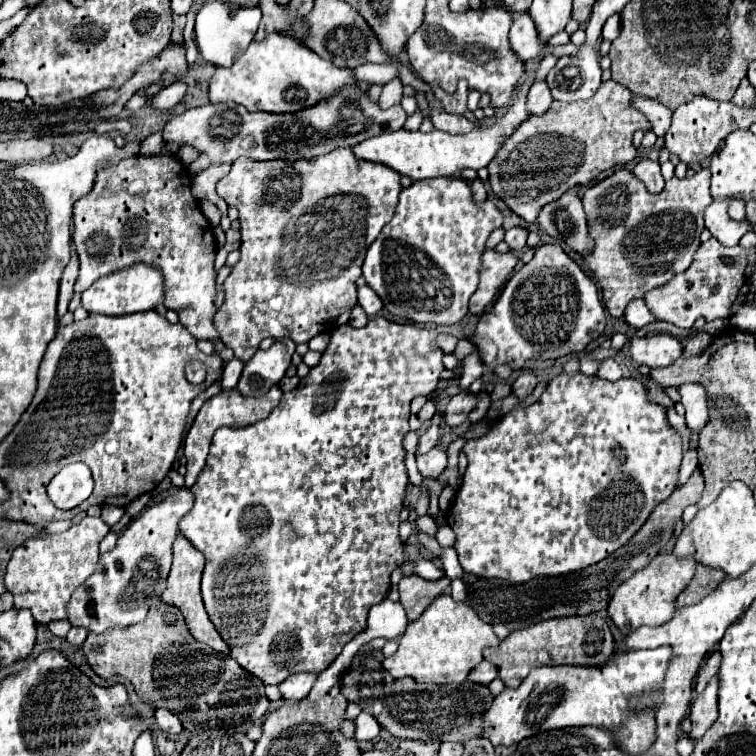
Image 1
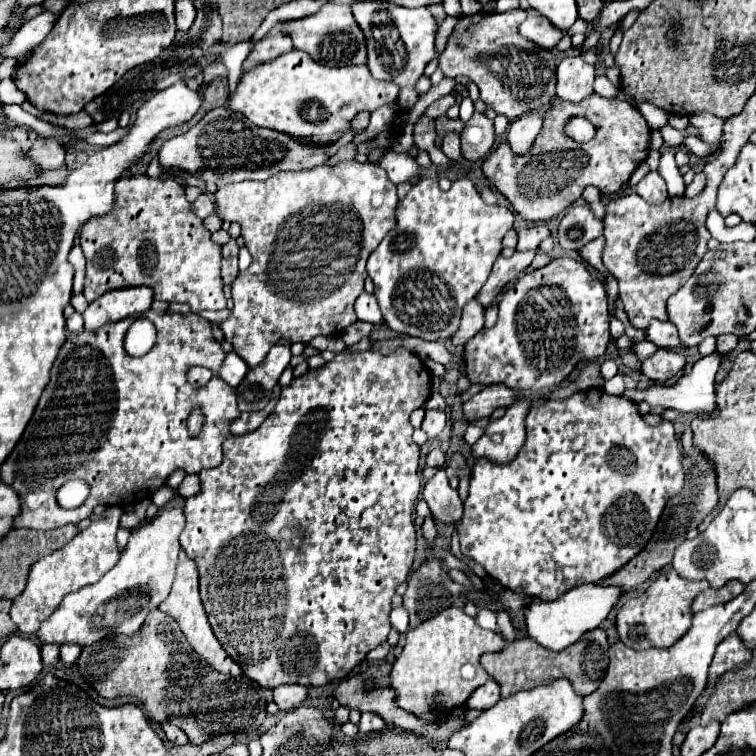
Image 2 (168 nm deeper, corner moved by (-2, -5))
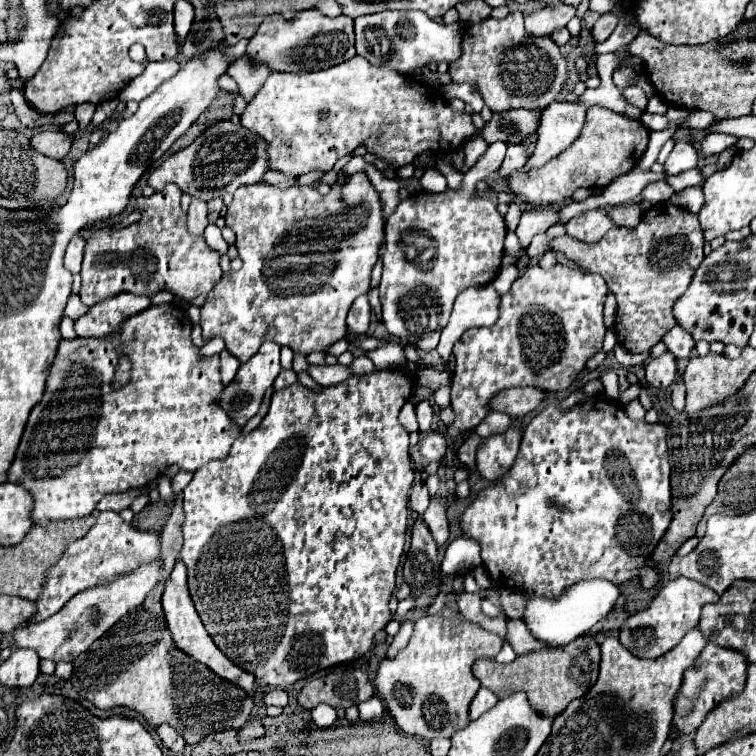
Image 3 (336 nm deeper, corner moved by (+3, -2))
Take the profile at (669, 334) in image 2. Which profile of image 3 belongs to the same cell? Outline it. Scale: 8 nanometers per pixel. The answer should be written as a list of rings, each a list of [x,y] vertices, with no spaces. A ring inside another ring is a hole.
[[[672,327],[664,337],[662,337],[662,343],[666,345],[666,349],[670,351],[670,353],[674,353],[676,357],[688,357],[690,355],[690,351],[692,351],[692,347],[696,345],[694,343],[694,339],[692,339],[692,335],[690,333],[686,333],[682,327]]]

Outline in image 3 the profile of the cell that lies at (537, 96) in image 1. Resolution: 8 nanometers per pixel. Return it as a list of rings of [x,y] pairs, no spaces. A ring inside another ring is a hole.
[[[508,145],[508,153],[506,153],[506,159],[500,167],[500,177],[506,177],[518,169],[522,169],[528,161],[528,147],[526,145]]]

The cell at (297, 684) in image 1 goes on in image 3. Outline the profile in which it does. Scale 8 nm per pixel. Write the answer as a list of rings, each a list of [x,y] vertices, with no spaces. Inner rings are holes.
[[[270,689],[264,695],[264,705],[276,705],[276,707],[286,707],[288,703],[288,693],[284,689]]]

